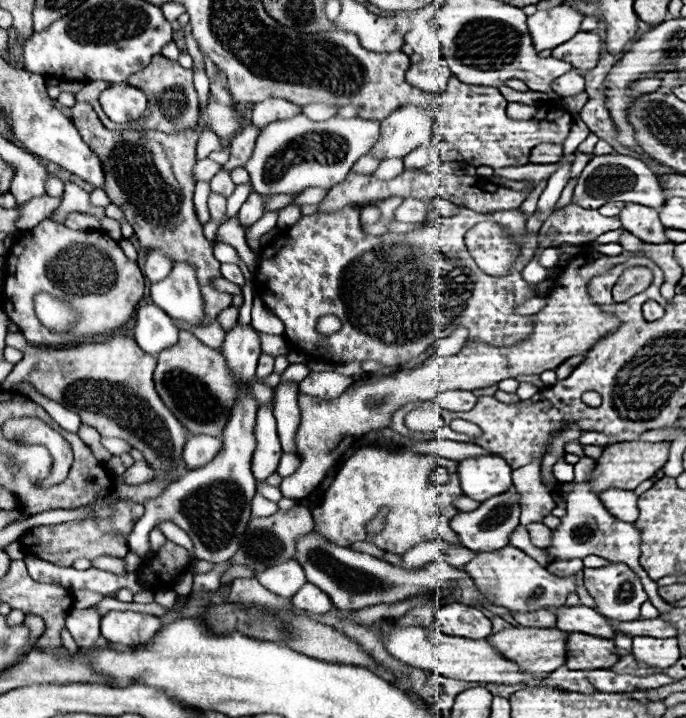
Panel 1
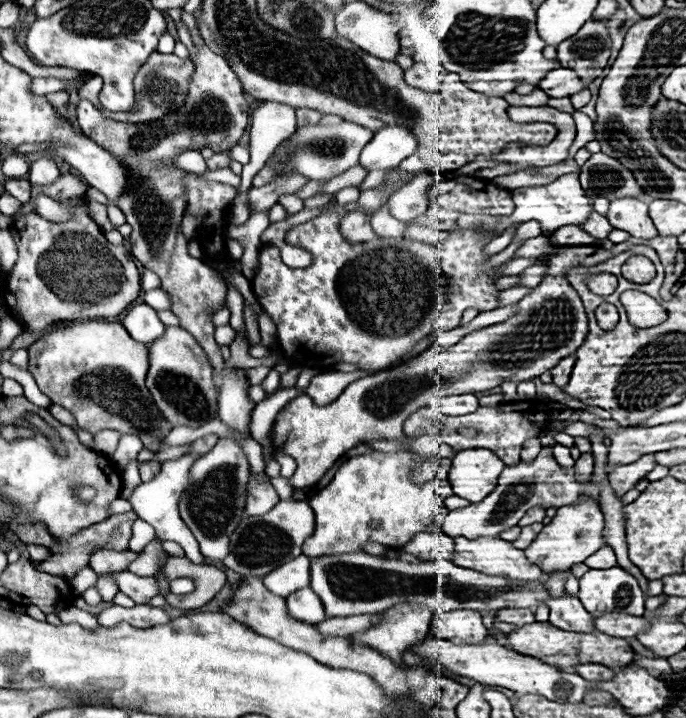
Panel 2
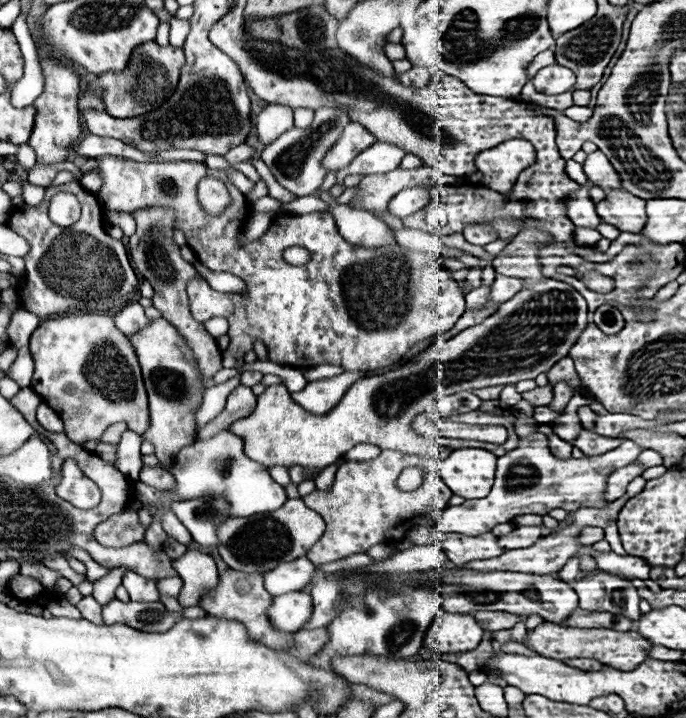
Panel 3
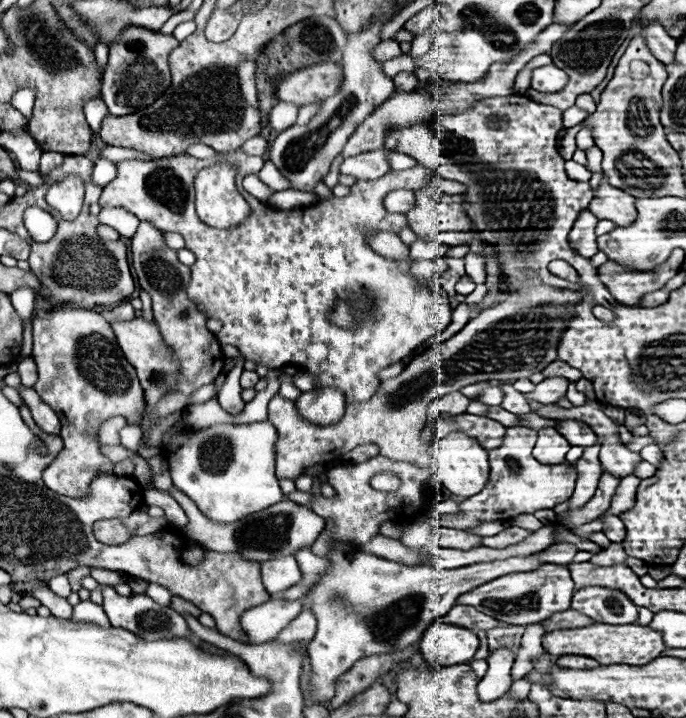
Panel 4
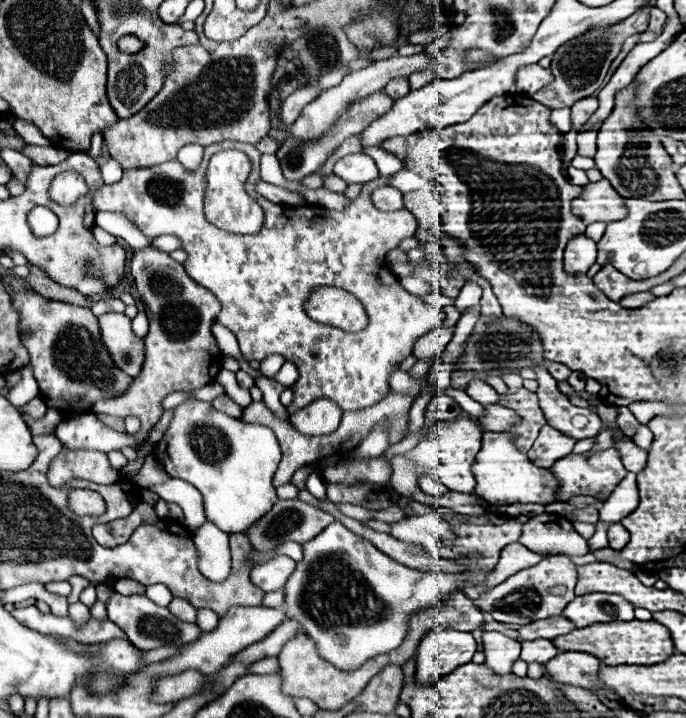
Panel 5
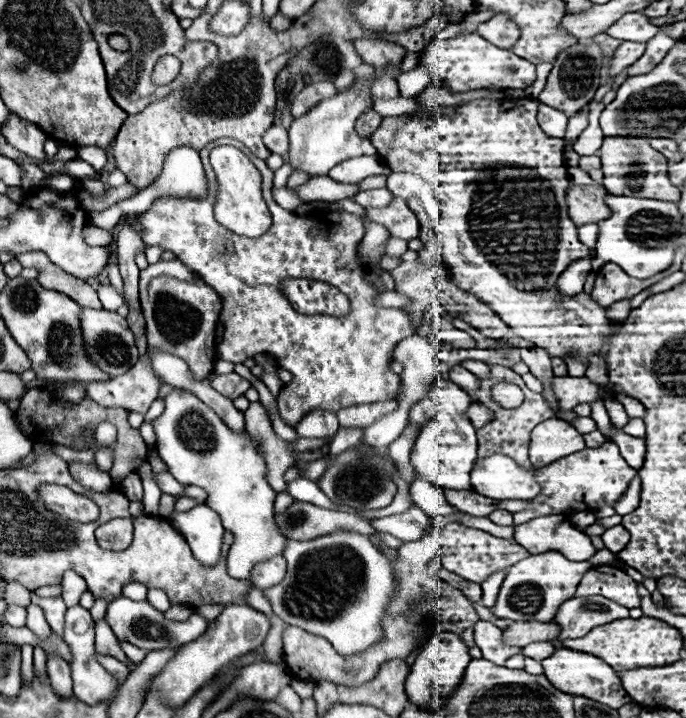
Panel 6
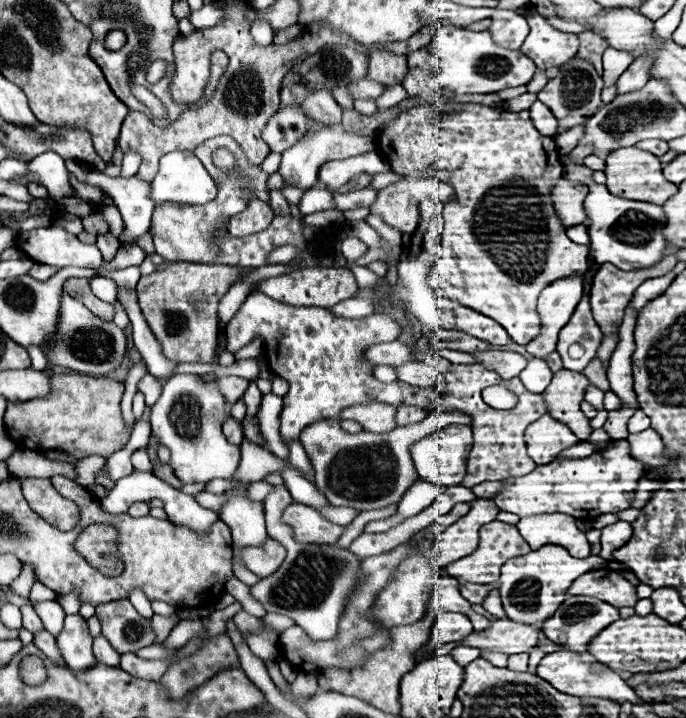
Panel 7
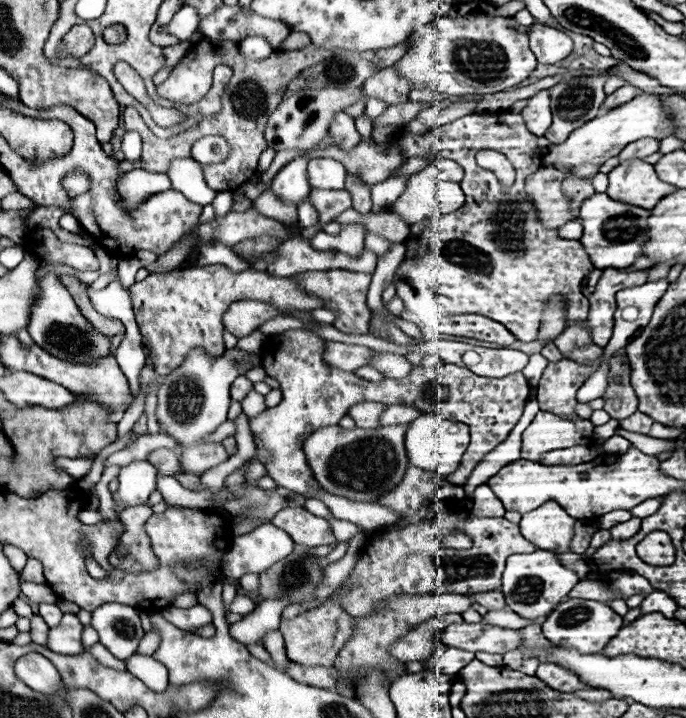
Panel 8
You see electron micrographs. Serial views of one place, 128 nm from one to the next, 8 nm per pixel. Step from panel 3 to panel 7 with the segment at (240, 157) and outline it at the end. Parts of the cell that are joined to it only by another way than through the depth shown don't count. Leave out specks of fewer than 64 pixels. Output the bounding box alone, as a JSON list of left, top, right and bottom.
[262,108,310,152]

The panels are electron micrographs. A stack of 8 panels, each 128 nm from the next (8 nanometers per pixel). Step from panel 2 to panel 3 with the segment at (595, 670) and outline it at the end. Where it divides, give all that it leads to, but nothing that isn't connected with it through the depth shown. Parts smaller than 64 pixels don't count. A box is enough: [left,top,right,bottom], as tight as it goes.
[566,658,606,670]

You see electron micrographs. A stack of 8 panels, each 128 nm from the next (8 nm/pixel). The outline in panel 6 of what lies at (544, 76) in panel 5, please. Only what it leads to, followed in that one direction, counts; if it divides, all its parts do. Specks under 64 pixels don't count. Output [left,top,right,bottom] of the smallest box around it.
[418,32,536,92]

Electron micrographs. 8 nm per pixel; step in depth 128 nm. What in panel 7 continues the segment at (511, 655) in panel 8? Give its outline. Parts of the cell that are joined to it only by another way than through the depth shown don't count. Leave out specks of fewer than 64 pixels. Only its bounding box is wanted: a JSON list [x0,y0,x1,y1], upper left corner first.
[508,652,528,672]

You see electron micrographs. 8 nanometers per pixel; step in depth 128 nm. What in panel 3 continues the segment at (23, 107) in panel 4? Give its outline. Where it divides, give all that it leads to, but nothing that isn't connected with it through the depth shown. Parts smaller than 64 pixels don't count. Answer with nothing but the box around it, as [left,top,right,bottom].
[12,14,44,106]

